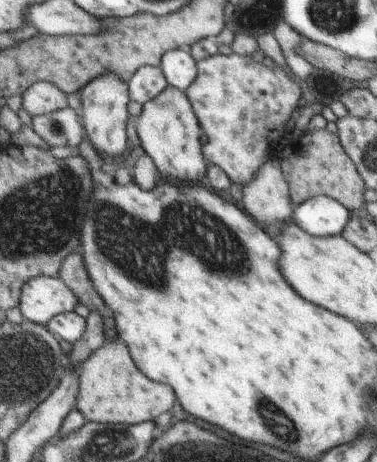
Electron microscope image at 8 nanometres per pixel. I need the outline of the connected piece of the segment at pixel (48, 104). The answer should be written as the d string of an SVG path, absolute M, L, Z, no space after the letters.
M40 81L28 87L23 94L24 110L34 115L43 115L68 107L66 93L55 84Z

